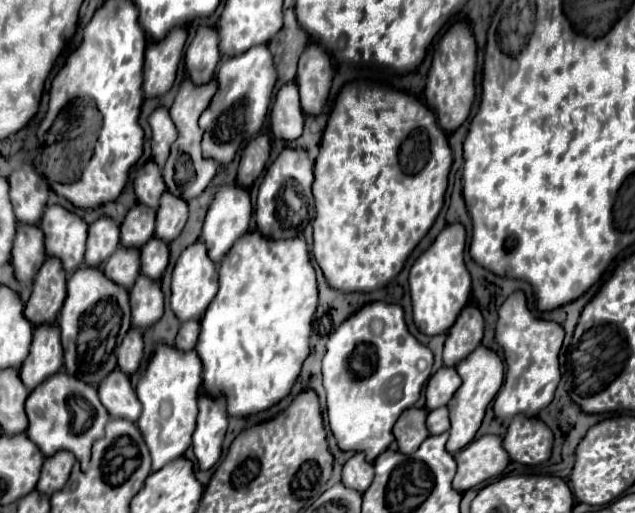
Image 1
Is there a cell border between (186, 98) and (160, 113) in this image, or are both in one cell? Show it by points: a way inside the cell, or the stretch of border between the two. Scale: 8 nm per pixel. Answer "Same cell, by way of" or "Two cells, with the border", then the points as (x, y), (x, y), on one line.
Two cells, with the border (161, 170), (165, 167), (172, 145), (177, 140), (177, 129), (168, 108)

